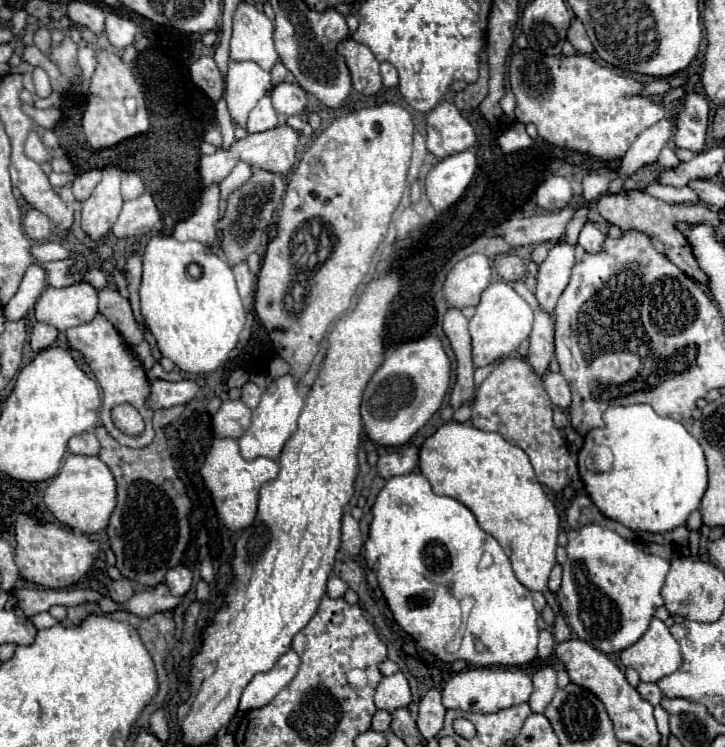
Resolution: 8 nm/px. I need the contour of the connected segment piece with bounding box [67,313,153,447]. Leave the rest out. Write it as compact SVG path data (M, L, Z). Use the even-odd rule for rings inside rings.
M99 313L91 323L85 323L85 325L79 325L79 327L73 327L67 331L67 339L69 339L69 345L77 351L83 353L85 361L89 363L89 367L93 369L93 375L97 377L101 389L103 389L103 407L101 407L101 421L103 425L107 427L107 431L111 433L113 439L117 439L121 445L127 445L127 447L147 447L151 441L153 441L153 427L151 427L151 417L153 417L153 411L145 407L145 397L149 395L149 381L147 381L147 375L139 363L139 359L133 355L133 351L123 343L119 331ZM121 403L129 403L133 405L145 419L145 431L143 435L137 435L137 437L131 437L131 435L125 435L123 431L119 431L113 421L111 421L111 409L115 405L121 405Z

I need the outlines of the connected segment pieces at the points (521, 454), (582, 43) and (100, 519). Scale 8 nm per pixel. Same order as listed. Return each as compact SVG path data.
M449 421L449 423L443 423L433 435L425 437L419 449L419 469L429 479L437 495L449 495L465 503L473 511L481 529L493 535L499 541L499 545L505 549L519 583L525 585L529 591L541 591L547 597L547 603L555 611L555 615L561 615L555 595L547 589L547 579L555 565L559 517L557 517L555 505L547 499L541 483L537 481L527 453L521 447L509 443L497 431L481 431L467 423Z
M573 17L573 23L571 23L569 31L567 31L567 39L571 41L571 45L573 45L579 53L591 53L591 51L593 51L593 45L591 45L591 41L589 41L589 37L587 37L587 31L585 31L583 23L581 23L577 17Z
M67 455L61 471L57 477L49 483L45 489L43 501L47 509L65 525L71 529L83 531L87 535L99 533L107 527L109 517L115 509L115 479L109 467L99 457L87 457L87 455Z

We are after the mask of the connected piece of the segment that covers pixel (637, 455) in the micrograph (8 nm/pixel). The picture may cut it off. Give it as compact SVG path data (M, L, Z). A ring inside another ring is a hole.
M627 405L627 407L609 407L603 415L605 427L593 429L585 435L585 443L579 451L579 471L581 479L589 491L591 501L597 509L625 527L633 531L649 531L649 533L667 533L679 525L685 525L691 511L699 509L701 497L707 489L707 465L705 455L697 439L675 419L659 417L649 405ZM595 445L611 447L615 461L607 473L595 473L585 467L585 457Z

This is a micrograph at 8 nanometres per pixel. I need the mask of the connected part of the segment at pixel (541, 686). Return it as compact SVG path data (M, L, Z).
M543 667L533 675L533 693L529 697L529 705L535 713L543 713L551 703L557 691L557 675L555 669Z

